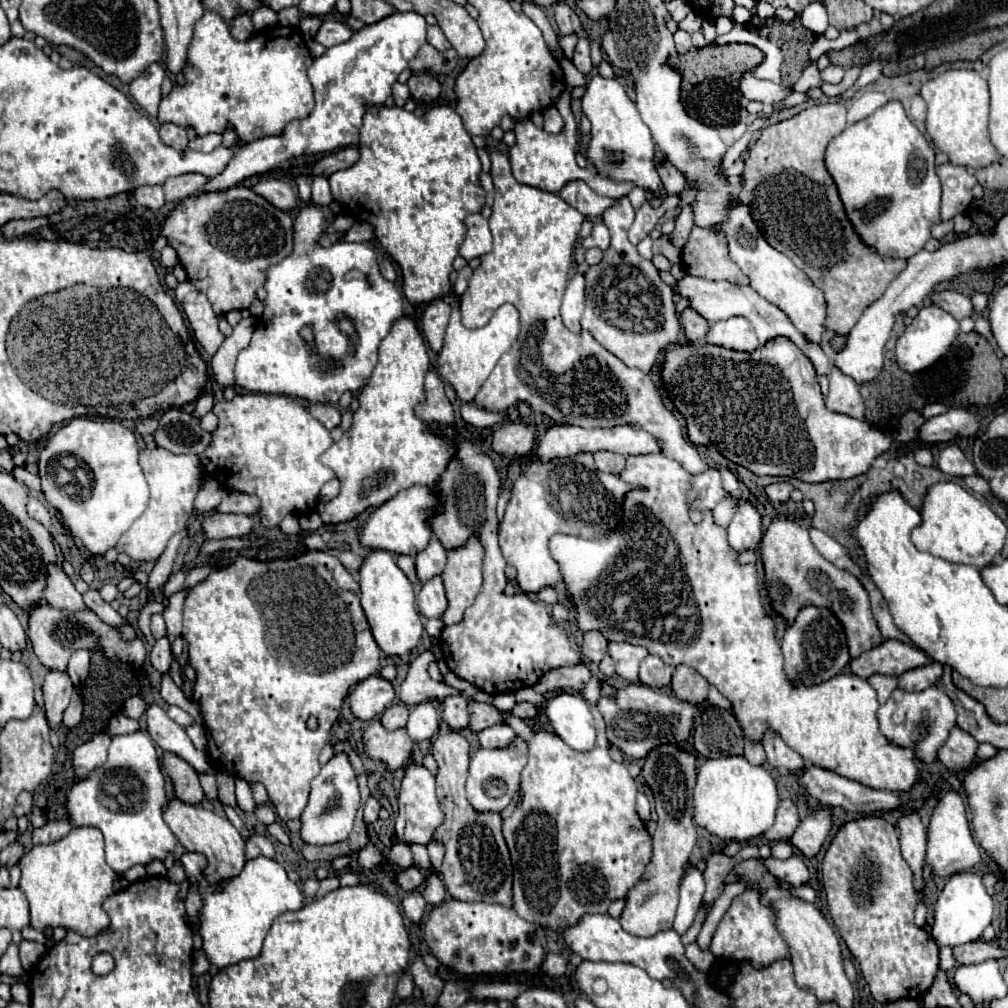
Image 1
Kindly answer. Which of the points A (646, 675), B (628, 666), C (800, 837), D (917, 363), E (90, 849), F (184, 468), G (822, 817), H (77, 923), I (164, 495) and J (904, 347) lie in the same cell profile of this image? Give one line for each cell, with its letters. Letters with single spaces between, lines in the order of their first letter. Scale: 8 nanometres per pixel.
A
B
C G
D J
E H
F I

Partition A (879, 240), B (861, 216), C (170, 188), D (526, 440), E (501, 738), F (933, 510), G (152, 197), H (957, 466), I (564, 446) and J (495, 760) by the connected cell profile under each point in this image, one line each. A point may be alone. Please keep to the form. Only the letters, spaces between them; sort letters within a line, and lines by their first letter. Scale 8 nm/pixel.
A B
C
D
E
F
G
H
I
J

